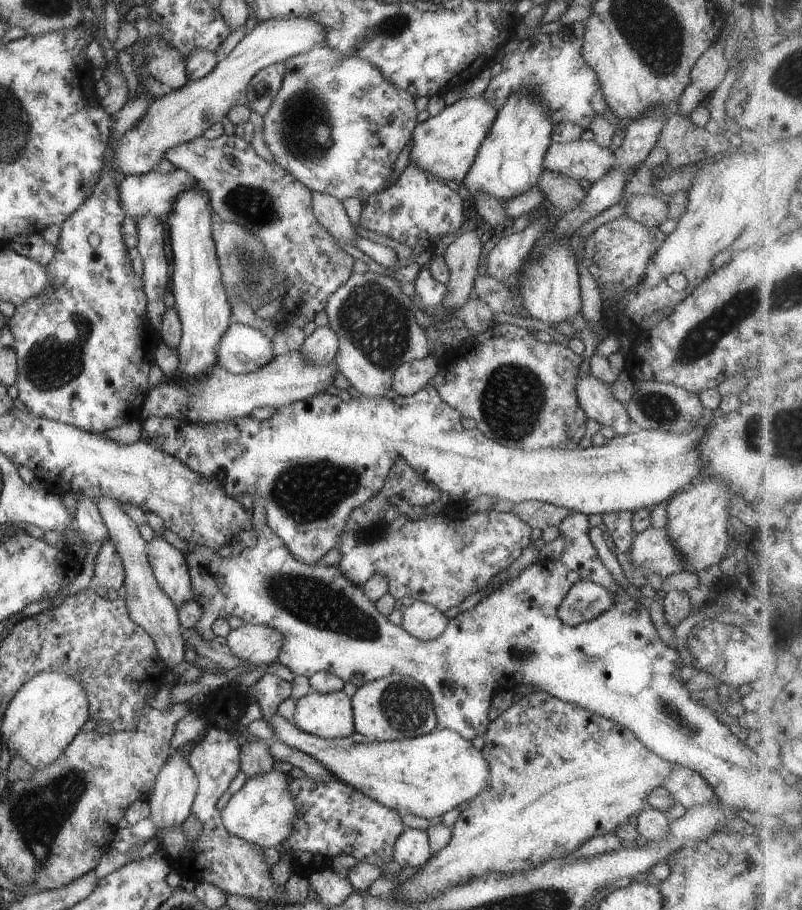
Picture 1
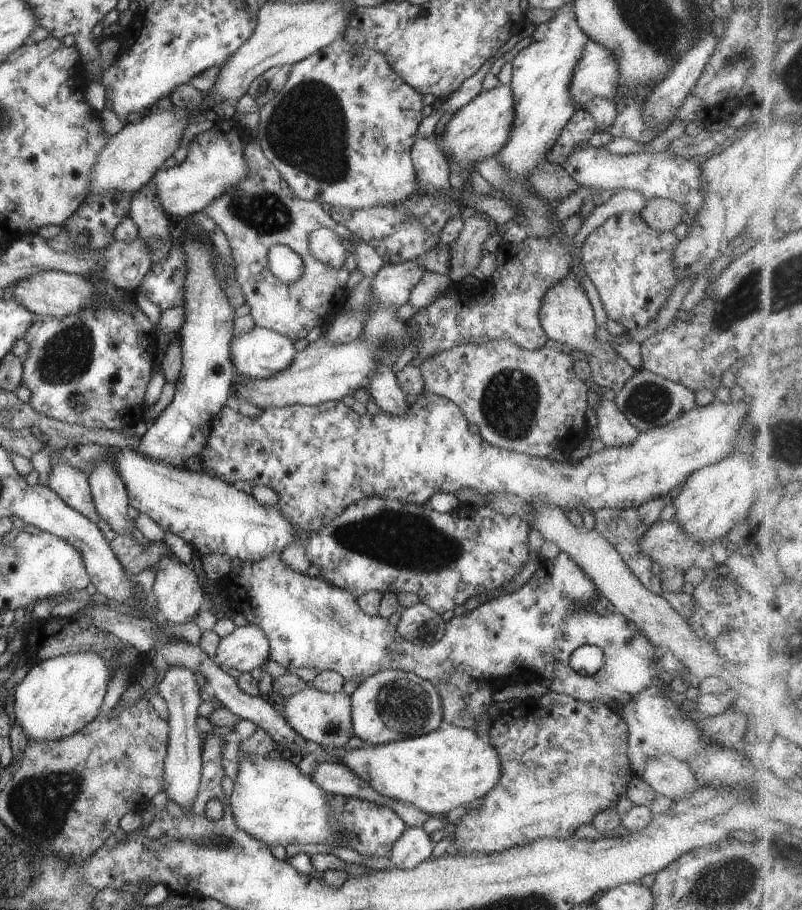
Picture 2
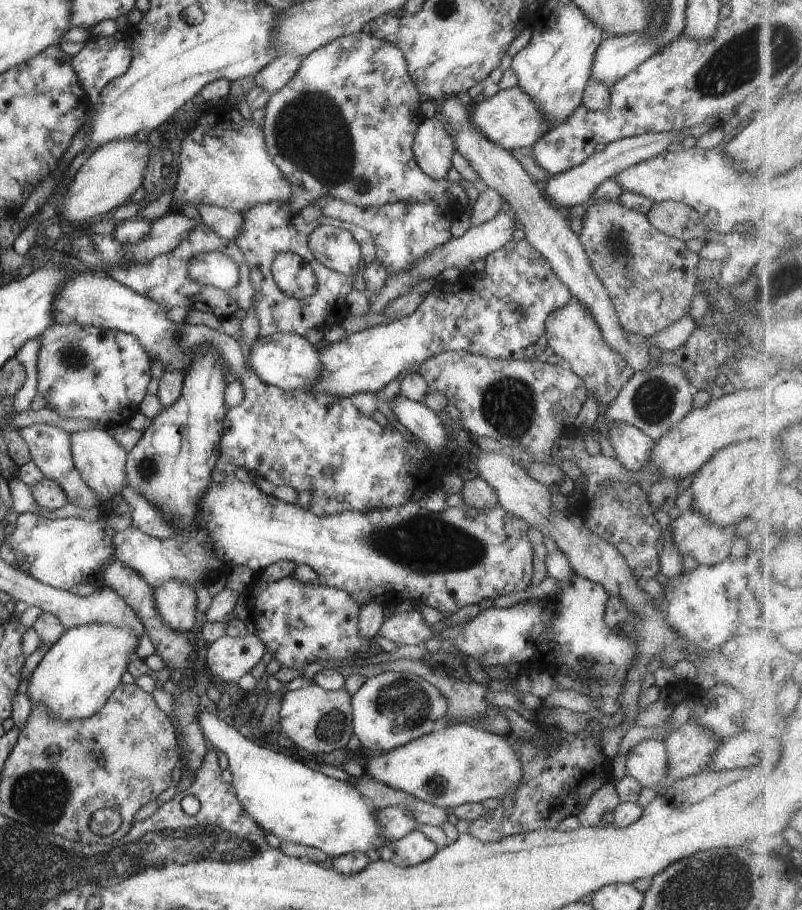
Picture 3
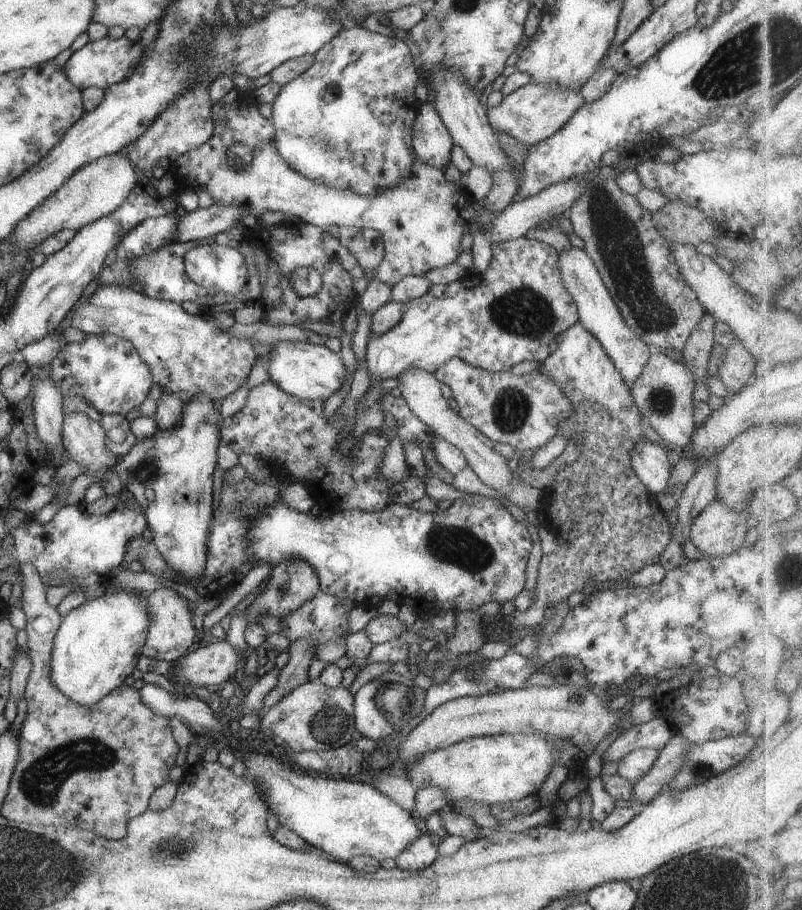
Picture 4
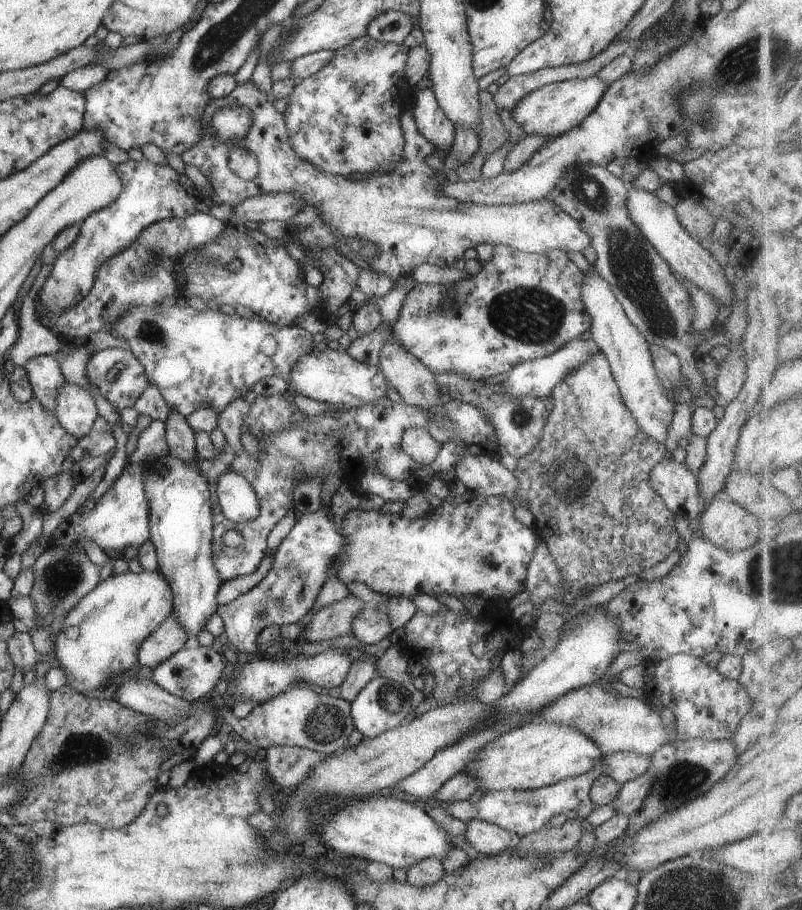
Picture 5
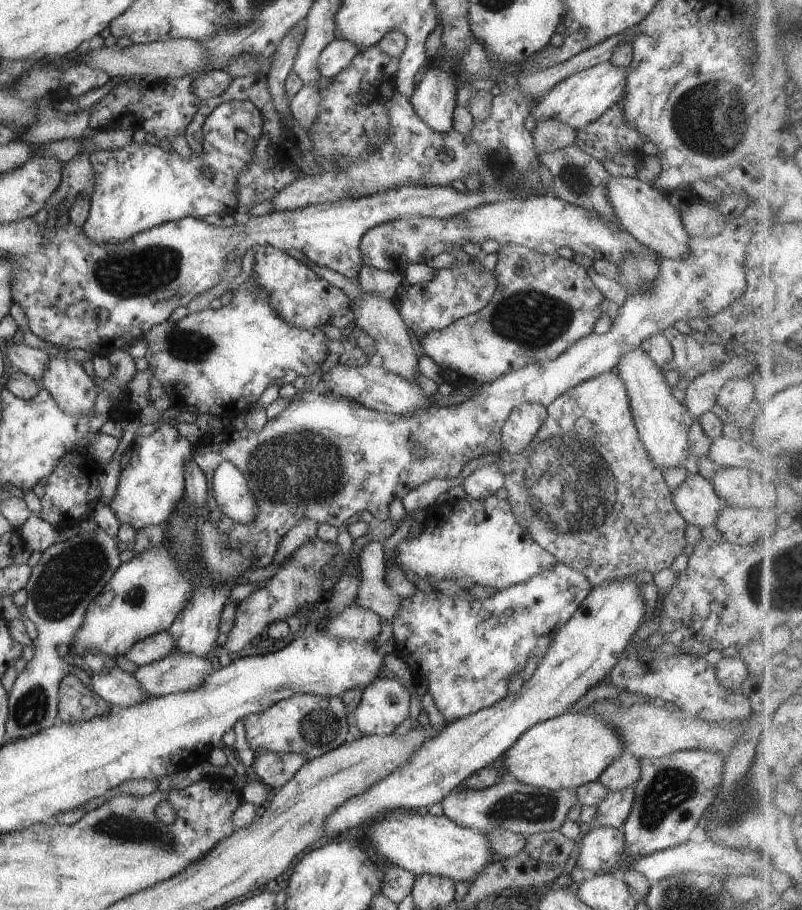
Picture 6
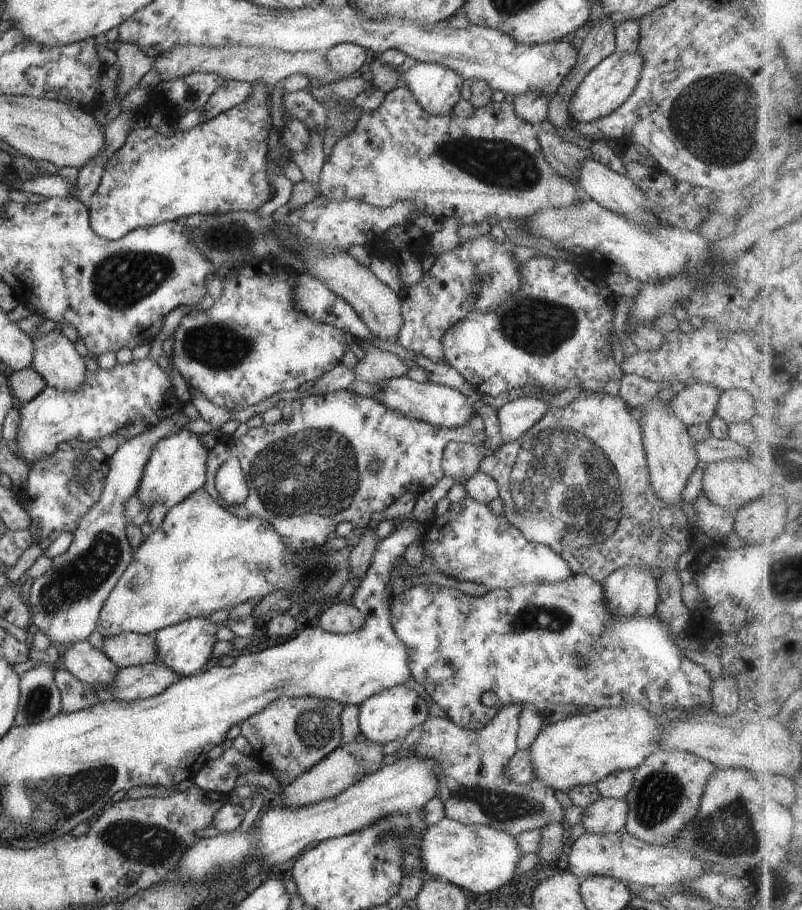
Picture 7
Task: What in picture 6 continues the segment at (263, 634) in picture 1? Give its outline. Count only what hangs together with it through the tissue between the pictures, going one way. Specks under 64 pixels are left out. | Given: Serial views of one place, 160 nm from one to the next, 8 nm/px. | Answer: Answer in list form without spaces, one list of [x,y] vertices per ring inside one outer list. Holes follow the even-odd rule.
[[[174,651],[163,659],[142,665],[132,675],[150,696],[196,690],[217,668],[214,656]]]

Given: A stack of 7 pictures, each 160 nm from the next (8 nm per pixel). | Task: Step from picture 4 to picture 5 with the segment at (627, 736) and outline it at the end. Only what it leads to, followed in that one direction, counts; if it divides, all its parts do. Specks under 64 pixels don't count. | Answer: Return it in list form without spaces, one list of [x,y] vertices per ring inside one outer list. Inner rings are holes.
[[[598,761],[590,772],[565,778],[550,786],[542,786],[534,790],[515,791],[512,789],[501,791],[486,791],[480,797],[478,802],[472,804],[467,800],[454,801],[452,804],[445,806],[450,815],[462,822],[470,822],[472,819],[485,820],[486,822],[495,824],[497,827],[503,828],[512,834],[518,836],[540,831],[542,826],[548,824],[548,820],[554,814],[566,814],[569,810],[578,810],[579,818],[583,820],[594,808],[596,803],[590,798],[589,792],[592,783],[603,774],[603,762]]]

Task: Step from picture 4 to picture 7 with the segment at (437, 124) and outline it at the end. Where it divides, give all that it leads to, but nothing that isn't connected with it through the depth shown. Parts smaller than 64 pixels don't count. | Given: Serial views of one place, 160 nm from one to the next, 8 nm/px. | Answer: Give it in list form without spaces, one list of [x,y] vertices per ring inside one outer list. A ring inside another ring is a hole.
[[[423,62],[407,70],[404,80],[418,104],[431,115],[452,114],[465,81],[450,68]]]

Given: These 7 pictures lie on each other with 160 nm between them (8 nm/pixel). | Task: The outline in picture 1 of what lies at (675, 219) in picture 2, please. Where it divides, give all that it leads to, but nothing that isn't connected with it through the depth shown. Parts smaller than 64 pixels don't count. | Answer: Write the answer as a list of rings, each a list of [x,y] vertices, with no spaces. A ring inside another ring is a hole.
[[[637,195],[629,200],[624,215],[647,228],[654,228],[668,219],[668,208],[669,204],[658,196]]]

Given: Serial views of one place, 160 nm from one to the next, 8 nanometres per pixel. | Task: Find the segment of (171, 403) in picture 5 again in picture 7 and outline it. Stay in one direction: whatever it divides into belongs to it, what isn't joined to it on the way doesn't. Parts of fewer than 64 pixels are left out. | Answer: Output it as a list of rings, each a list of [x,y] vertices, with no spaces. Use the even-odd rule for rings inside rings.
[[[244,264],[238,275],[224,282],[222,296],[210,309],[197,307],[185,315],[173,332],[175,343],[171,354],[171,366],[180,372],[185,386],[216,406],[239,411],[280,390],[294,390],[309,380],[317,381],[340,363],[354,338],[300,312],[293,302],[294,287],[284,267],[280,270]]]

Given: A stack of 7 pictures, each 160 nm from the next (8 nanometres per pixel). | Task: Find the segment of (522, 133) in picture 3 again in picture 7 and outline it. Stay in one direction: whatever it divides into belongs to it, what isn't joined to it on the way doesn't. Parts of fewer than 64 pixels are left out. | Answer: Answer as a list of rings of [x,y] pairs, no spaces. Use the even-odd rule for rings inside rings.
[[[614,51],[609,54],[595,67],[592,67],[577,86],[567,108],[570,118],[579,123],[591,123],[614,112],[634,92],[634,88],[640,80],[642,67],[643,58],[638,52]]]

